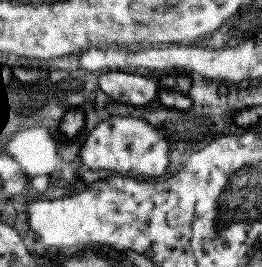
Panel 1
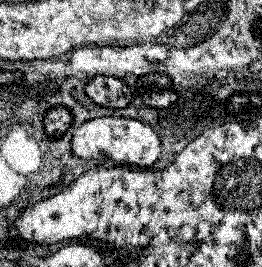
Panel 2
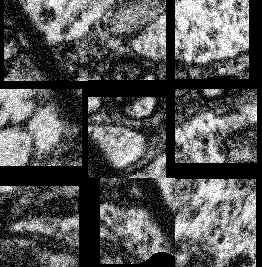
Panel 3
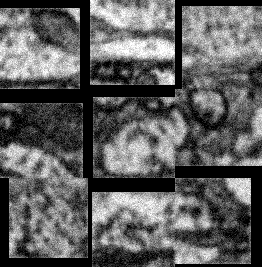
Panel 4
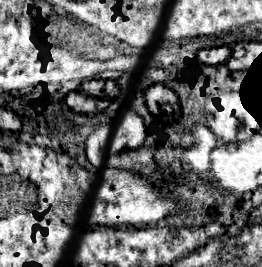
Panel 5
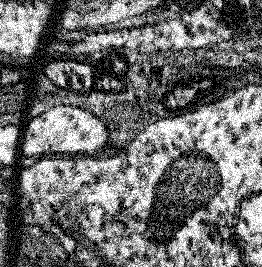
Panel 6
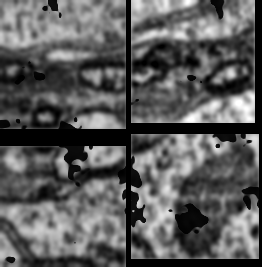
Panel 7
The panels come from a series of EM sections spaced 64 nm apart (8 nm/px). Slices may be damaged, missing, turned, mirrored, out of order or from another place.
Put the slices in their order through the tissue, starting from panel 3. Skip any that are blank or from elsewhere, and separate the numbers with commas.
3, 5, 4, 2, 1, 6, 7

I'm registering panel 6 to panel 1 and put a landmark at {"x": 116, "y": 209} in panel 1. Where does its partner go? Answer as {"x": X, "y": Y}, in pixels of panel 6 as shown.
{"x": 58, "y": 190}

